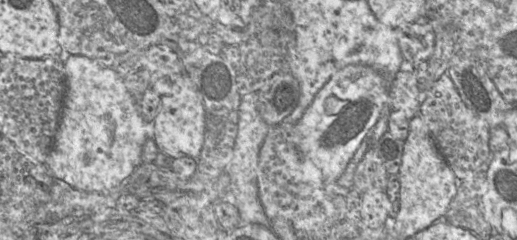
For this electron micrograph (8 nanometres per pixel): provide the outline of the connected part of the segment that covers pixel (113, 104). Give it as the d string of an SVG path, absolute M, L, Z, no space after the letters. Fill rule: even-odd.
M68 55L64 61L66 91L59 124L45 165L51 174L83 192L107 192L122 186L141 164L149 125L122 78L94 59Z

